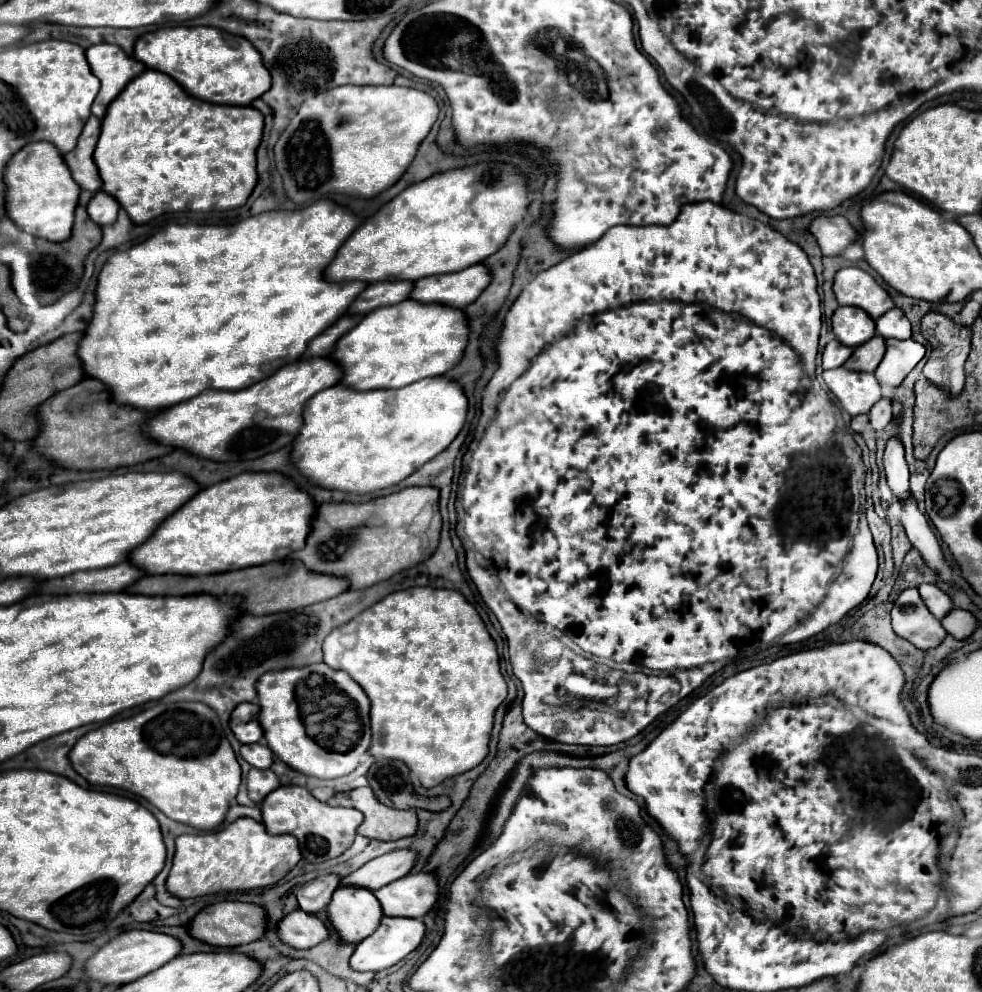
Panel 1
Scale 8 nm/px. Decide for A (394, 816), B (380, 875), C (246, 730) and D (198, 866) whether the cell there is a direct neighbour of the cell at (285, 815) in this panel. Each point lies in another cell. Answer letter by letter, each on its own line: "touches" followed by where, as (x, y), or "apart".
A: touches (349, 807)
B: apart
C: apart
D: touches (282, 834)

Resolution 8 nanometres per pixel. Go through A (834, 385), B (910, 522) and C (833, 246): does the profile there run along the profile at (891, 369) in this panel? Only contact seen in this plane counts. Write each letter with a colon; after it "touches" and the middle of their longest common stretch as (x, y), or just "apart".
A: touches (878, 383)
B: apart
C: apart

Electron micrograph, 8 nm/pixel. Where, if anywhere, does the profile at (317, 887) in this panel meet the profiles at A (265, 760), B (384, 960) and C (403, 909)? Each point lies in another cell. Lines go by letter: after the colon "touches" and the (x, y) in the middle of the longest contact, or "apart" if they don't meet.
A: apart
B: apart
C: apart

